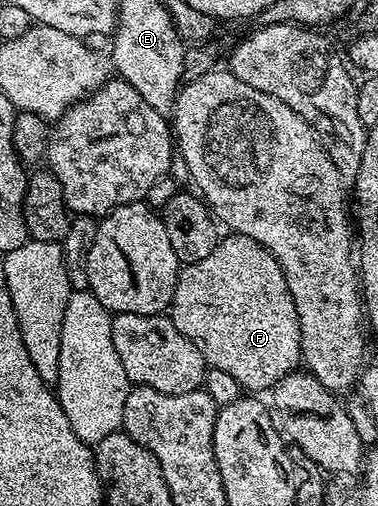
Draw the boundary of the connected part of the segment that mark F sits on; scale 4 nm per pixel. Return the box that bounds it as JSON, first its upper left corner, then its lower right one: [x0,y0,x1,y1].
[167,232,303,394]

